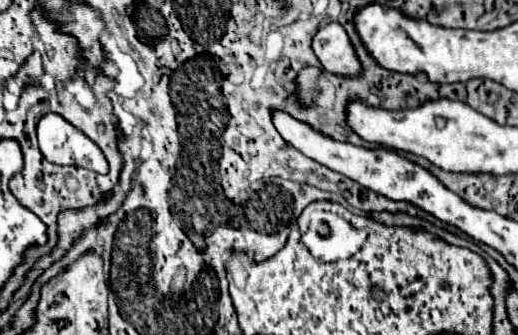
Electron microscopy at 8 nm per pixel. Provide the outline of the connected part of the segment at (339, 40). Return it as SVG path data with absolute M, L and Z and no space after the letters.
M336 22L322 26L312 38L312 50L318 56L324 70L334 74L350 74L356 76L360 72L360 62L354 54L354 48L344 32L344 28Z

